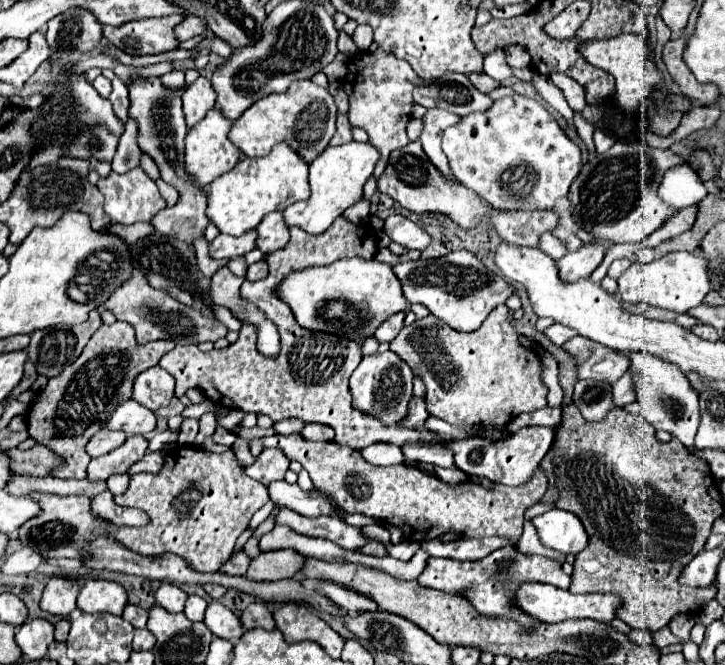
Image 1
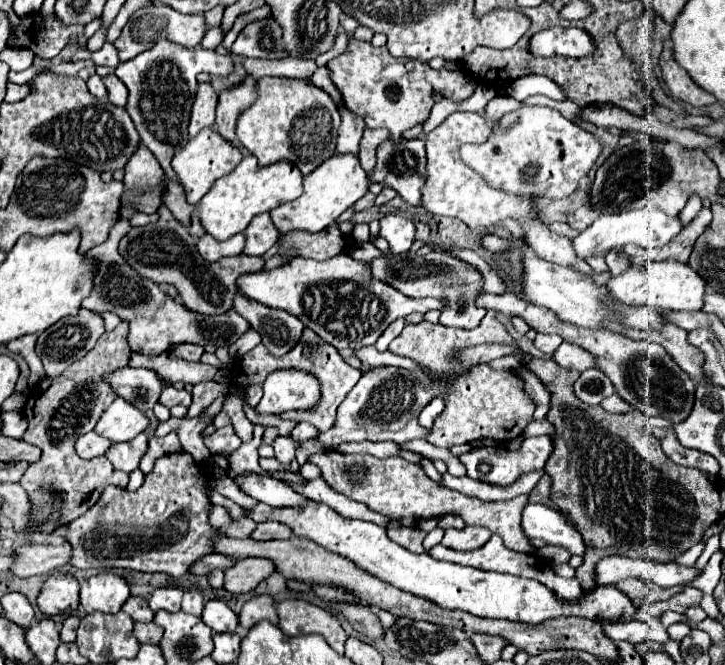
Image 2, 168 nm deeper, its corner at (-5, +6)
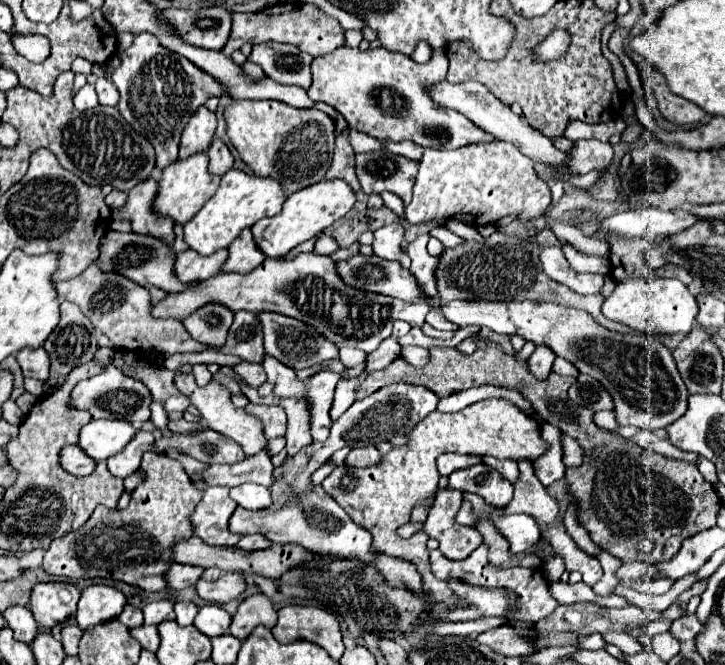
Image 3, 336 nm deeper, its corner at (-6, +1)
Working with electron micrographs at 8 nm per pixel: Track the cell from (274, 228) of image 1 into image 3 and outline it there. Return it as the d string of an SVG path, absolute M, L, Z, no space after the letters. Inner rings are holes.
M246 228L240 236L228 246L228 260L222 264L222 272L250 272L260 264L264 256L256 252L256 244L252 244L252 232Z

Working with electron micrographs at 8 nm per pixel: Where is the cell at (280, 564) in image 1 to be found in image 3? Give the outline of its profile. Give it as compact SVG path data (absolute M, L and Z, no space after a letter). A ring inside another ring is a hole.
M228 572L224 576L220 576L216 582L208 582L204 578L200 578L196 582L198 596L208 602L216 602L216 604L230 602L230 600L238 598L244 590L246 590L246 584L244 584L240 572Z

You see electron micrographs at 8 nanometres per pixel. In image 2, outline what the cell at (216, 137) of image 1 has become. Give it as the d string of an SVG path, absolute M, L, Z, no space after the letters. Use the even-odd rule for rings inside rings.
M205 127L197 137L189 139L189 143L183 147L183 151L179 151L179 155L175 155L171 165L179 177L179 183L185 189L187 201L193 205L193 203L201 201L201 197L211 189L211 185L219 177L233 171L241 159L243 159L243 155L233 143L229 143L223 135L219 135L219 131L215 127Z

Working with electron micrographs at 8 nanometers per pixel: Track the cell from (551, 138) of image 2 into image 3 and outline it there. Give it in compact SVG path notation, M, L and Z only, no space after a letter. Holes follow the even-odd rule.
M578 140L574 142L570 156L570 172L590 172L592 168L604 168L614 158L614 148L608 142L598 140Z

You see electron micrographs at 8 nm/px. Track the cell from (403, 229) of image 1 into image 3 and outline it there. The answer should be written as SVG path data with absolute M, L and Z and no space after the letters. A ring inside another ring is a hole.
M400 222L378 228L374 232L374 242L372 242L374 256L384 260L396 260L402 264L402 268L410 268L410 256L400 252L402 238L404 238L404 228L400 226Z

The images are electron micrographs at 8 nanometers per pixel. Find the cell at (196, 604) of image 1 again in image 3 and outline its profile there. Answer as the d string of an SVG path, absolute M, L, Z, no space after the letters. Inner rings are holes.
M176 602L174 612L176 612L176 622L180 626L190 626L194 622L194 616L198 614L198 606L192 602Z

